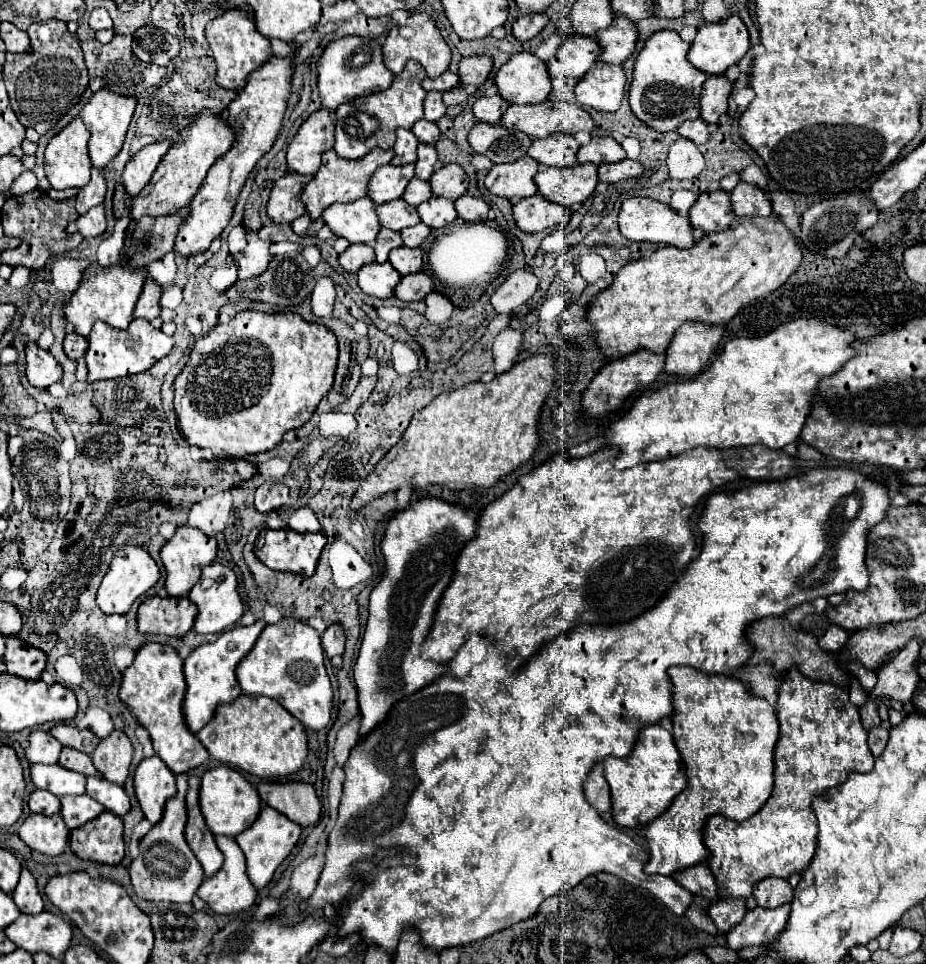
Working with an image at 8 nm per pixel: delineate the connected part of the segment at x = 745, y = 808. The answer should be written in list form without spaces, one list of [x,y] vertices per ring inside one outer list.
[[[674,666],[668,670],[668,674],[672,680],[674,694],[674,740],[686,766],[688,786],[672,800],[672,804],[658,818],[644,826],[644,836],[650,846],[650,860],[644,866],[644,870],[646,874],[674,876],[676,872],[710,858],[710,852],[706,852],[702,836],[704,824],[710,816],[722,814],[730,818],[750,818],[766,804],[774,786],[772,770],[774,750],[780,738],[780,724],[776,720],[774,708],[766,700],[752,696],[736,676],[710,676],[690,666]]]

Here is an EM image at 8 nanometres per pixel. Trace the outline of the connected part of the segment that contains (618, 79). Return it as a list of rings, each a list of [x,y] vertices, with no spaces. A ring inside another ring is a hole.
[[[596,62],[576,84],[576,100],[582,106],[590,106],[604,112],[620,108],[626,88],[626,74],[622,66],[610,66]]]

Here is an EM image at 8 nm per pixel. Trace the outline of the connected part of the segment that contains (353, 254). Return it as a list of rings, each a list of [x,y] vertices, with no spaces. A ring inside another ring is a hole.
[[[350,244],[338,260],[346,272],[358,272],[362,266],[374,262],[374,248],[368,244]]]

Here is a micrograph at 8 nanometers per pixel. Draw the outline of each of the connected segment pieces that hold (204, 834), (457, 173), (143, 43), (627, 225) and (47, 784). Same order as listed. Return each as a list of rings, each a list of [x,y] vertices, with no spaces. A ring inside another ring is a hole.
[[[190,776],[188,778],[188,794],[186,794],[186,808],[188,808],[188,824],[186,824],[186,840],[196,854],[198,862],[204,868],[206,876],[212,876],[220,870],[224,858],[214,842],[214,834],[206,826],[206,820],[200,812],[198,804],[198,790],[200,790],[200,778]]]
[[[444,164],[430,178],[432,194],[456,200],[468,190],[468,174],[460,164]]]
[[[140,26],[134,30],[132,50],[142,62],[166,66],[180,52],[180,42],[174,36],[162,38],[162,30],[154,26]]]
[[[634,196],[634,198],[624,200],[622,208],[620,208],[620,214],[618,214],[618,224],[620,224],[620,232],[628,240],[672,244],[672,246],[678,246],[678,248],[694,246],[694,234],[692,234],[694,228],[690,226],[690,218],[688,216],[680,216],[668,204],[662,204],[662,202],[652,200],[652,198]]]
[[[32,764],[30,766],[30,778],[36,788],[50,790],[56,796],[66,794],[84,794],[86,790],[86,776],[78,772],[70,772],[62,768],[60,764]]]

